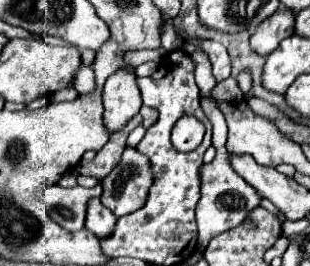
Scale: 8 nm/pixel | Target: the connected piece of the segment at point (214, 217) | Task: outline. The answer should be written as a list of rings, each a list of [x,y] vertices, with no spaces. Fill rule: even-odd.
[[[201,98],[200,103],[212,124],[212,145],[217,150],[215,161],[209,165],[203,165],[201,169],[201,199],[197,205],[197,225],[199,225],[197,243],[201,249],[205,249],[205,245],[215,235],[241,225],[247,219],[247,215],[259,207],[261,195],[243,177],[239,177],[229,163],[229,153],[225,147],[228,128],[223,113],[217,107],[217,102],[212,98]]]

